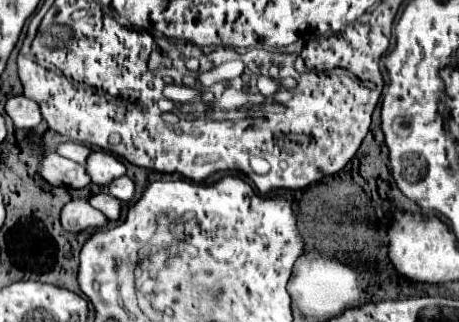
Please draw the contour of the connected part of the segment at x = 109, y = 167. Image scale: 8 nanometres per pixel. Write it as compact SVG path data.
M92 151L86 163L88 175L92 175L92 183L108 185L110 181L126 175L126 165L108 151Z

